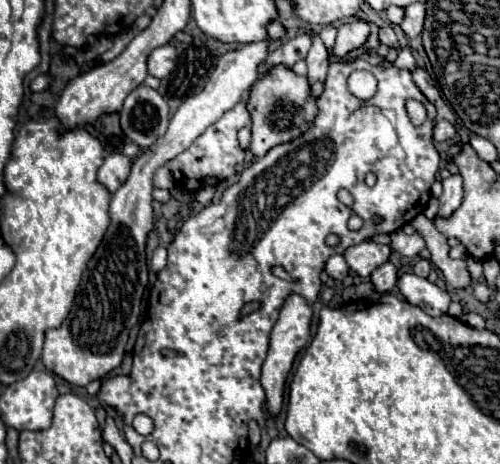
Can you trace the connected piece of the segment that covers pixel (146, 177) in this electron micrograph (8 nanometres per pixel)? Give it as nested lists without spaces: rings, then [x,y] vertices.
[[[273,19],[267,25],[267,37],[263,41],[245,43],[221,55],[205,89],[193,97],[187,97],[169,121],[167,133],[133,161],[131,175],[111,197],[111,225],[95,255],[91,257],[87,271],[83,273],[75,303],[67,319],[61,327],[45,331],[41,361],[51,373],[59,375],[71,385],[85,387],[89,381],[99,379],[121,365],[129,331],[137,323],[137,317],[141,313],[141,297],[147,287],[145,245],[153,229],[153,175],[159,167],[167,165],[173,157],[185,151],[213,121],[217,121],[223,113],[233,109],[237,101],[243,99],[243,95],[257,79],[257,69],[269,55],[269,45],[283,39],[285,35],[285,25],[279,19]]]

